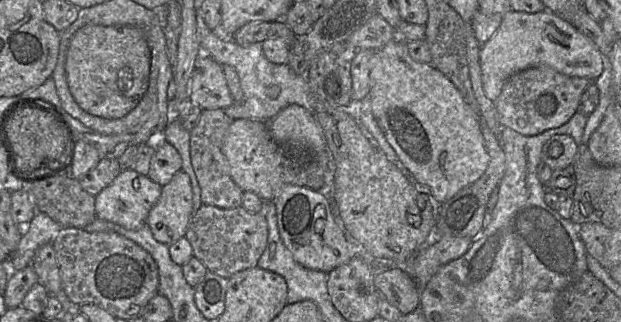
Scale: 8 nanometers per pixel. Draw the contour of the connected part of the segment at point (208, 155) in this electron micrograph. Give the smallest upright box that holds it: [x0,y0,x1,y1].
[190,109,244,208]

